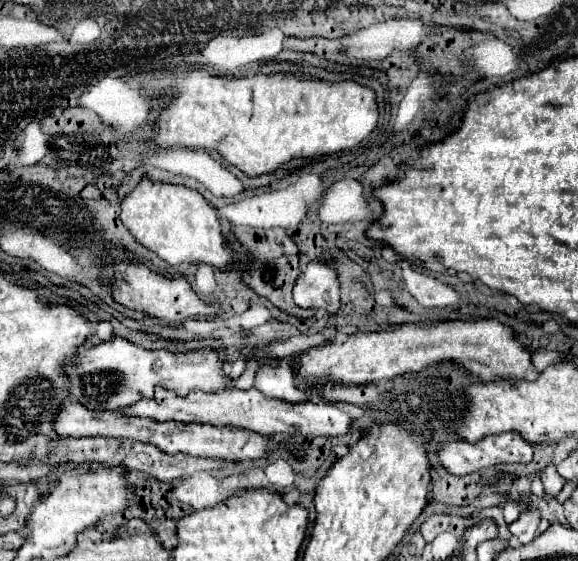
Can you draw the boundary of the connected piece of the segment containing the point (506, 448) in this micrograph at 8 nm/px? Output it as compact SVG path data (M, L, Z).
M507 432L507 434L497 434L497 436L485 436L483 440L475 442L475 444L469 444L469 442L447 442L447 444L439 444L437 446L437 458L439 458L439 464L455 474L455 476L465 476L465 474L471 474L471 472L477 472L481 468L487 468L487 466L495 466L495 464L529 464L533 460L533 450L531 450L531 444L525 442L519 434L515 432Z

